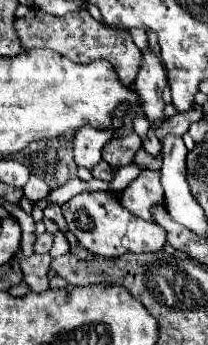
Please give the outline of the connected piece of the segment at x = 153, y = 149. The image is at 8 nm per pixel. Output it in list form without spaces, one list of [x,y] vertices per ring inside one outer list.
[[[152,124],[152,126],[150,126],[150,132],[148,132],[148,138],[142,142],[142,148],[144,148],[148,154],[154,154],[154,156],[162,150],[162,144],[160,144],[160,140],[158,140],[156,134],[154,134],[156,128],[158,128],[158,124]]]

